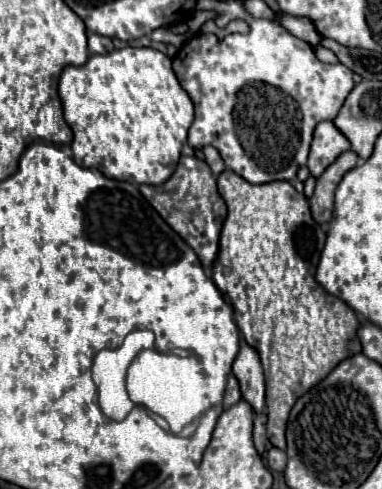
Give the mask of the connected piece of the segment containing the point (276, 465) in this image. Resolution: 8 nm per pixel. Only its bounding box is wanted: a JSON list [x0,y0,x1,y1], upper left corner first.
[268,448,286,472]

